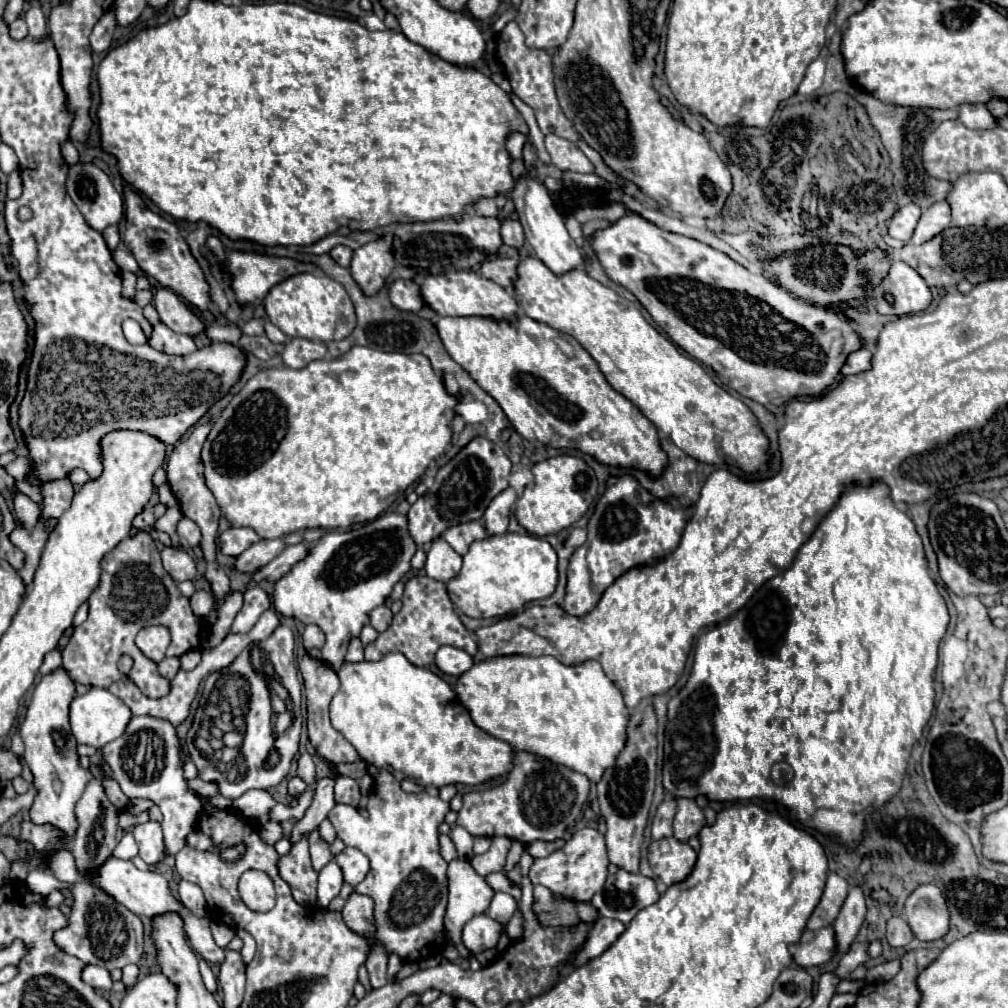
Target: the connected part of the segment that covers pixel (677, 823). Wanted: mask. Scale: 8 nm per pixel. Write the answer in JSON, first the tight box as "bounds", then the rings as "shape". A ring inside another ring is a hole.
{"bounds":[674,799,706,843],"shape":[[[680,799],[674,817],[674,837],[682,843],[688,843],[688,839],[696,837],[704,825],[706,825],[706,817],[702,809],[690,799]]]}

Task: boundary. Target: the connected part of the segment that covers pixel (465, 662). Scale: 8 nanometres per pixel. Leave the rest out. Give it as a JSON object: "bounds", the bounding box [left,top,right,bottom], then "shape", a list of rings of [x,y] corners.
{"bounds":[436,645,474,677],"shape":[[[444,645],[444,647],[440,647],[438,653],[436,653],[436,665],[438,665],[438,669],[440,669],[442,673],[446,673],[446,675],[456,675],[456,677],[458,677],[458,675],[462,675],[464,671],[468,671],[468,669],[474,665],[474,661],[472,661],[472,657],[470,657],[466,651]]]}

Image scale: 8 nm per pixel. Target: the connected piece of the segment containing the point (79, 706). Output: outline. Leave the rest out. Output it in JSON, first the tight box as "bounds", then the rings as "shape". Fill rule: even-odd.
{"bounds":[70,687,130,749],"shape":[[[92,687],[84,695],[74,697],[72,703],[70,703],[72,735],[76,737],[78,743],[84,743],[84,745],[90,745],[90,747],[96,747],[96,749],[102,749],[106,743],[120,737],[124,733],[128,721],[130,721],[130,709],[124,705],[122,699],[118,699],[116,695],[112,695],[106,689]]]}

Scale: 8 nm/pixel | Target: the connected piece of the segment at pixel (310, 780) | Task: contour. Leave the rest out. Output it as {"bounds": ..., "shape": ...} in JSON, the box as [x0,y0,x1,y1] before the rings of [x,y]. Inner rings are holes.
{"bounds":[296,753,316,787],"shape":[[[308,753],[300,755],[296,775],[298,775],[298,777],[300,777],[308,787],[314,785],[314,781],[316,781],[316,765],[314,765],[314,761],[312,761],[312,757],[310,757]]]}

